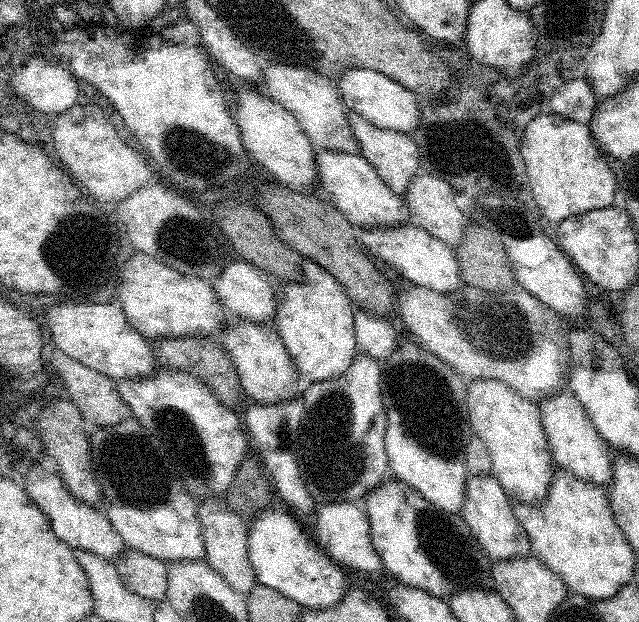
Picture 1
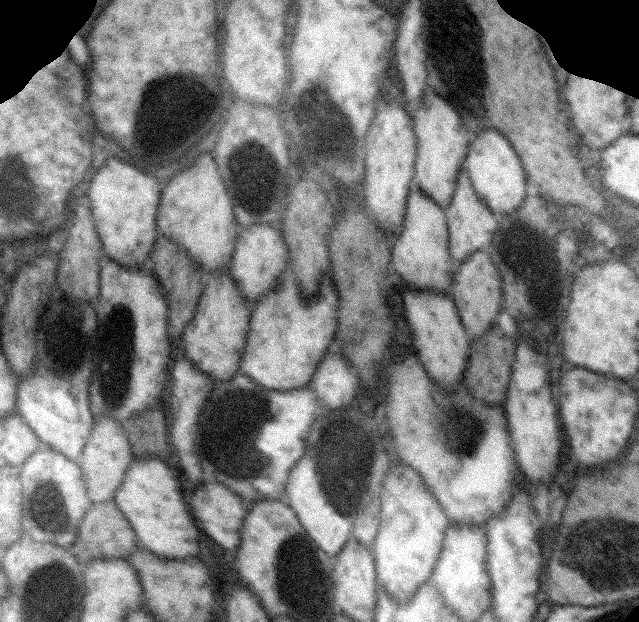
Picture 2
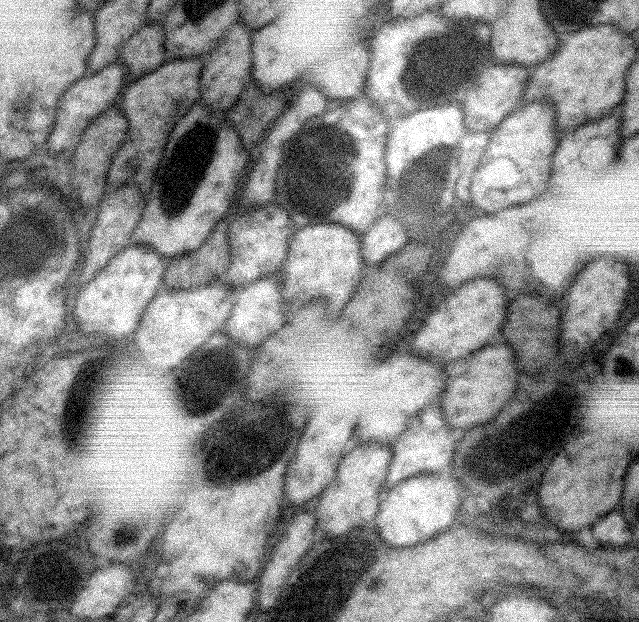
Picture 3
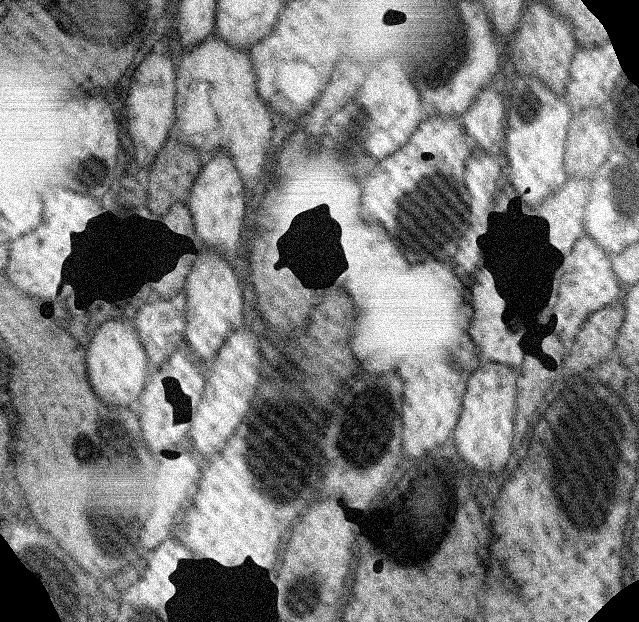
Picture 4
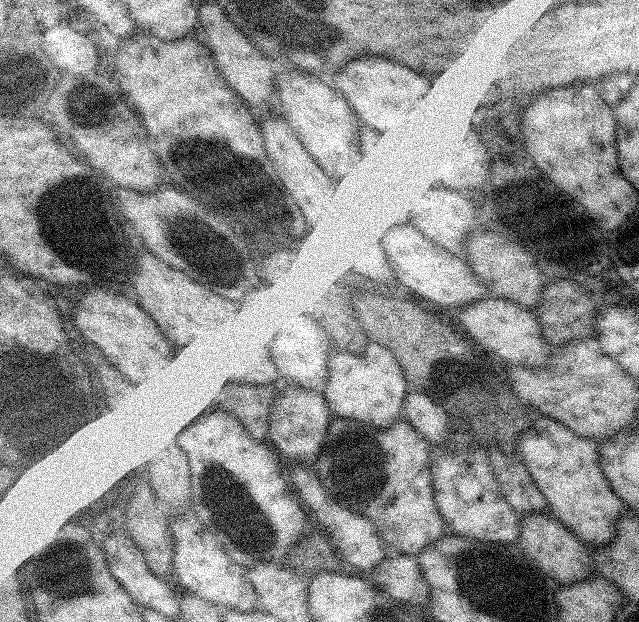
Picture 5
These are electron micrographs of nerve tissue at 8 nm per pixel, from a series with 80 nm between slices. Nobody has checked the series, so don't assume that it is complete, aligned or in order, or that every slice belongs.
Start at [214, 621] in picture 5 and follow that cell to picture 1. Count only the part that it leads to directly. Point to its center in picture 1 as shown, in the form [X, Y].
[143, 575]

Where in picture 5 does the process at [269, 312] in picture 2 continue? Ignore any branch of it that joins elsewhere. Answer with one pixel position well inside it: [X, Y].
[371, 389]

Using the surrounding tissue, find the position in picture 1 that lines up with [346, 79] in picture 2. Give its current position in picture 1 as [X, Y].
[198, 118]

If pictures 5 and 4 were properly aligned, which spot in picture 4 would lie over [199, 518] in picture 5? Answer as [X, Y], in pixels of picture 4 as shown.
[556, 303]

